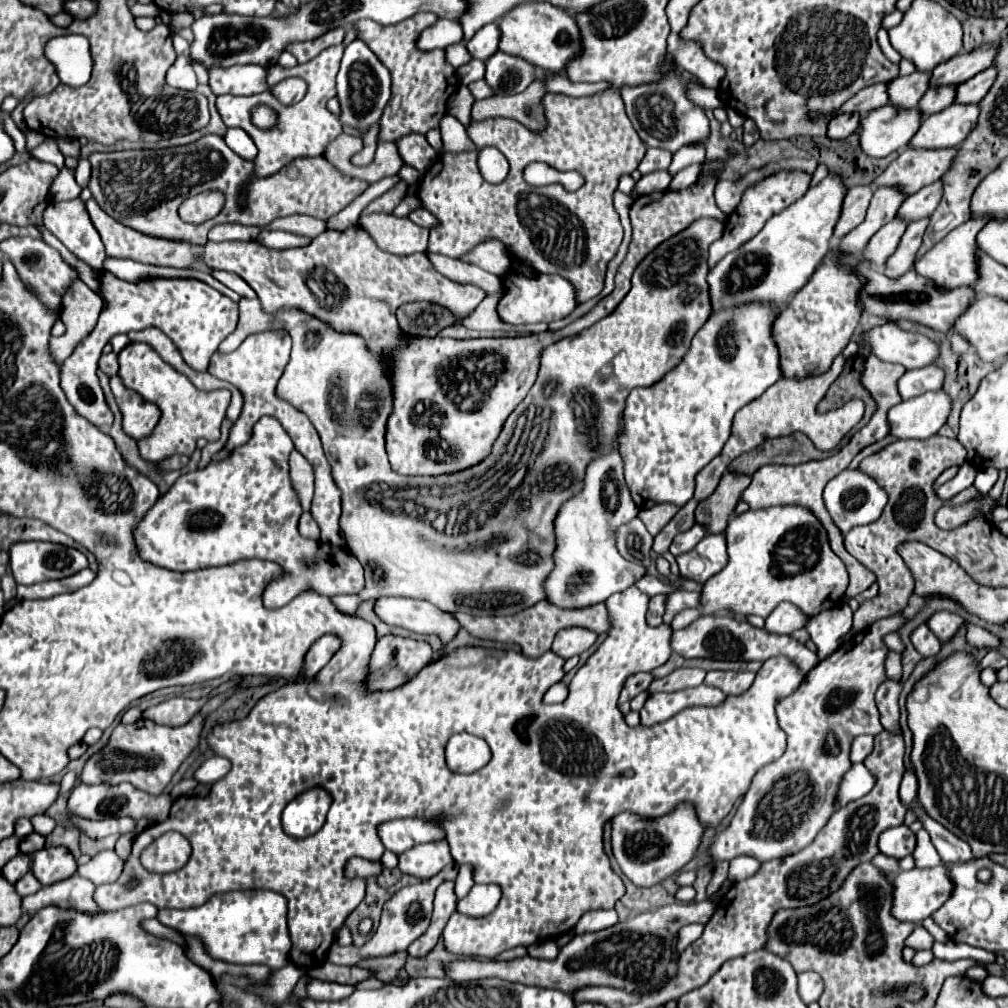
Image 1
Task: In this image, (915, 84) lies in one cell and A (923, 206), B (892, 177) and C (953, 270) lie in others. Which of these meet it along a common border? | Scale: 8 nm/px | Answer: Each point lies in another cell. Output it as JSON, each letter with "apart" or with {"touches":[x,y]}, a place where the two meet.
{"A":"apart","B":"apart","C":"apart"}

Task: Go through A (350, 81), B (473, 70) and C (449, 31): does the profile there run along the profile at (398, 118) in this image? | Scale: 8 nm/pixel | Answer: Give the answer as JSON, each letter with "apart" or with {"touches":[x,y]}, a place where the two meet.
{"A":{"touches":[386,68]},"B":{"touches":[458,76]},"C":{"touches":[421,34]}}

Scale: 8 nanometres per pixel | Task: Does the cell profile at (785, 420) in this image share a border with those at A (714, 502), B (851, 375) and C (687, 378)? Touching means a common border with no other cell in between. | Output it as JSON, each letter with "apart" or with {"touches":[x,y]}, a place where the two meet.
{"A":{"touches":[707,497]},"B":{"touches":[829,388]},"C":{"touches":[728,437]}}

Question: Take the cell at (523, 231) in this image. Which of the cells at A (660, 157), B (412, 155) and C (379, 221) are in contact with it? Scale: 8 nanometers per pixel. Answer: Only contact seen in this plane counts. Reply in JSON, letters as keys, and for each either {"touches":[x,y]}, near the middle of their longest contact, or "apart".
{"A":{"touches":[642,158]},"B":{"touches":[432,165]},"C":{"touches":[428,241]}}

